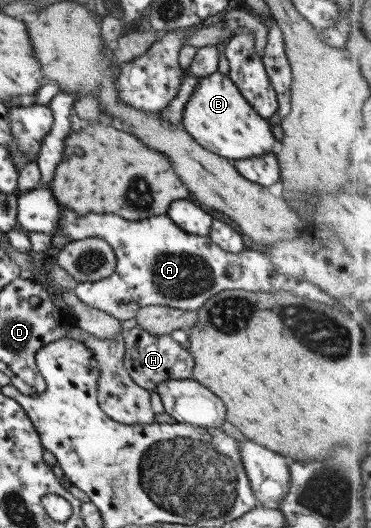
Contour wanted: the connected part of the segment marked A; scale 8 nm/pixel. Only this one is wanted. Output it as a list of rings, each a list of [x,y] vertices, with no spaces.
[[[59,205],[57,231],[58,235],[64,235],[69,241],[97,237],[110,246],[115,255],[115,268],[112,275],[98,281],[77,282],[72,292],[84,305],[103,311],[119,322],[135,317],[135,311],[144,306],[166,306],[182,311],[195,311],[215,293],[231,289],[270,292],[286,287],[292,295],[302,299],[323,303],[337,310],[346,310],[341,303],[320,291],[313,283],[299,277],[287,277],[278,273],[264,251],[248,249],[238,253],[228,253],[212,242],[209,236],[197,236],[182,231],[166,214],[130,221],[110,213],[90,212],[79,216],[70,208]]]

